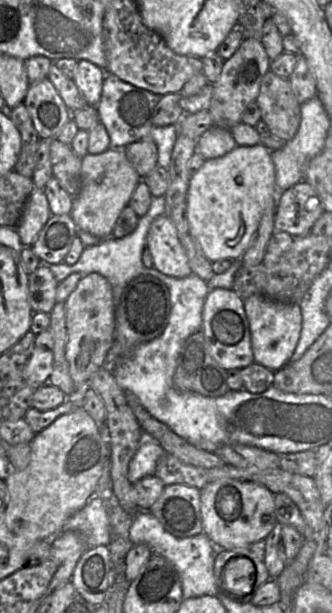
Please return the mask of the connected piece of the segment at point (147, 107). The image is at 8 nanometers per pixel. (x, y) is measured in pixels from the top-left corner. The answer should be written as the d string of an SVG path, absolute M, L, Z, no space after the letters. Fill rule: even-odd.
M106 74L103 81L101 98L96 106L96 110L100 122L107 130L111 147L125 149L129 144L151 139L157 146L157 164L168 170L174 144L178 137L178 128L175 124L160 127L152 123L153 110L159 102L160 97L122 81L113 74Z

